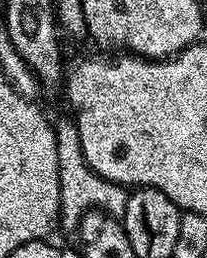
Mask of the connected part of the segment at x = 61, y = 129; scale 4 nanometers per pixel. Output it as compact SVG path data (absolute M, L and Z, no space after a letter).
M73 117L56 120L54 127L56 149L58 151L58 180L60 184L60 224L62 228L75 231L81 219L89 210L101 209L114 216L122 216L125 208L120 206L120 194L126 188L116 182L99 177L88 163L82 151L82 140L79 139L78 128Z

